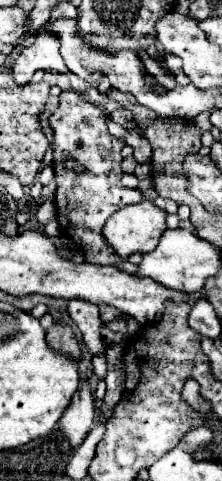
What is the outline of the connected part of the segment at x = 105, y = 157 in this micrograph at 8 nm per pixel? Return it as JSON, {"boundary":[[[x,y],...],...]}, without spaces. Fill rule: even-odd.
{"boundary":[[[86,100],[72,102],[72,104],[62,102],[58,110],[54,112],[54,116],[50,118],[50,124],[54,128],[54,172],[58,182],[56,196],[58,196],[60,230],[66,238],[70,238],[72,242],[80,246],[88,262],[116,266],[122,262],[122,258],[116,256],[112,248],[104,242],[102,226],[120,208],[142,200],[140,190],[130,190],[120,184],[120,178],[122,178],[120,150],[124,146],[124,140],[108,134],[102,108]],[[68,154],[86,170],[84,172],[68,170],[64,166],[64,162],[68,160]]]}

